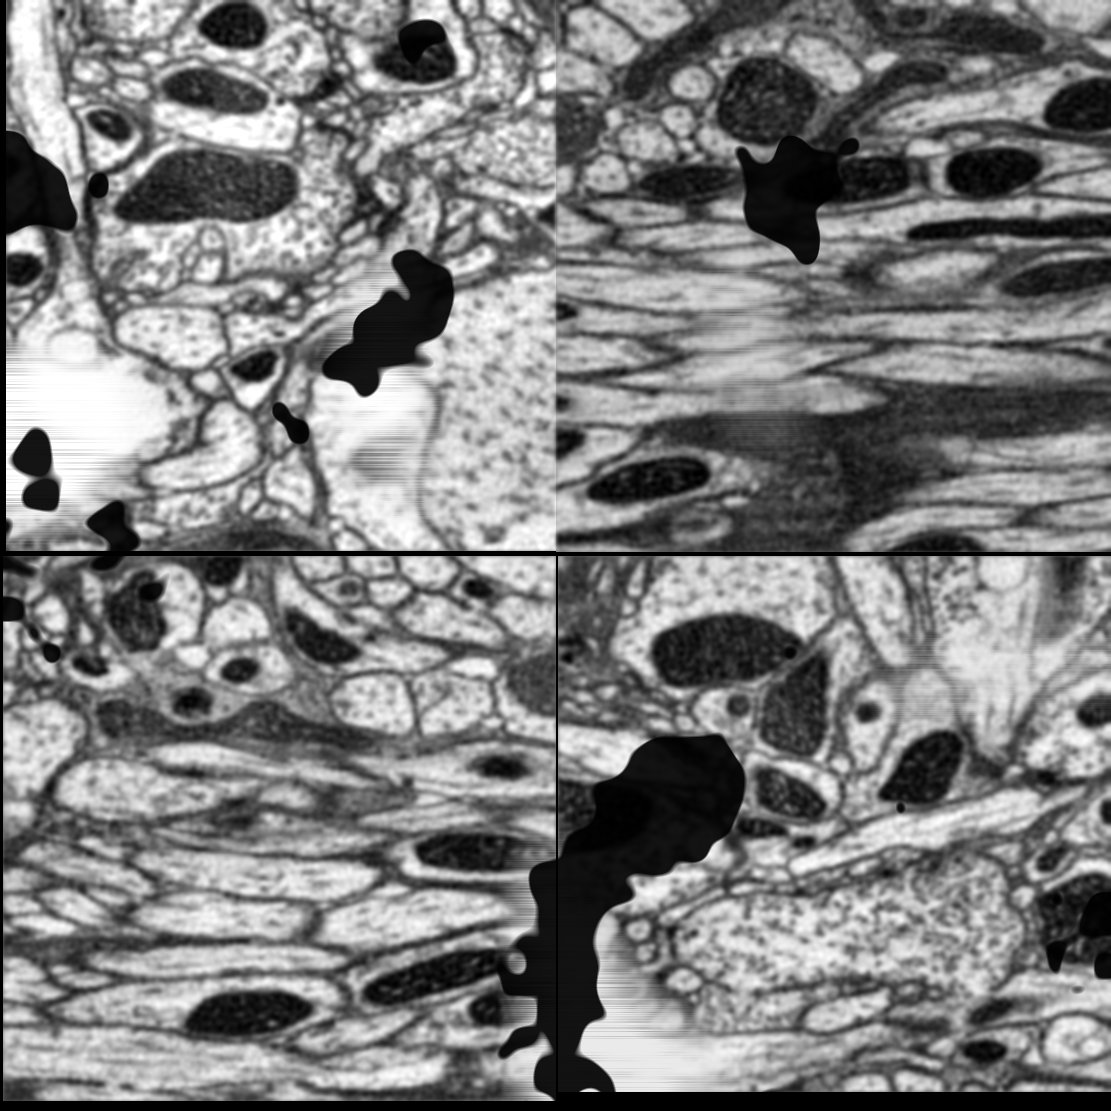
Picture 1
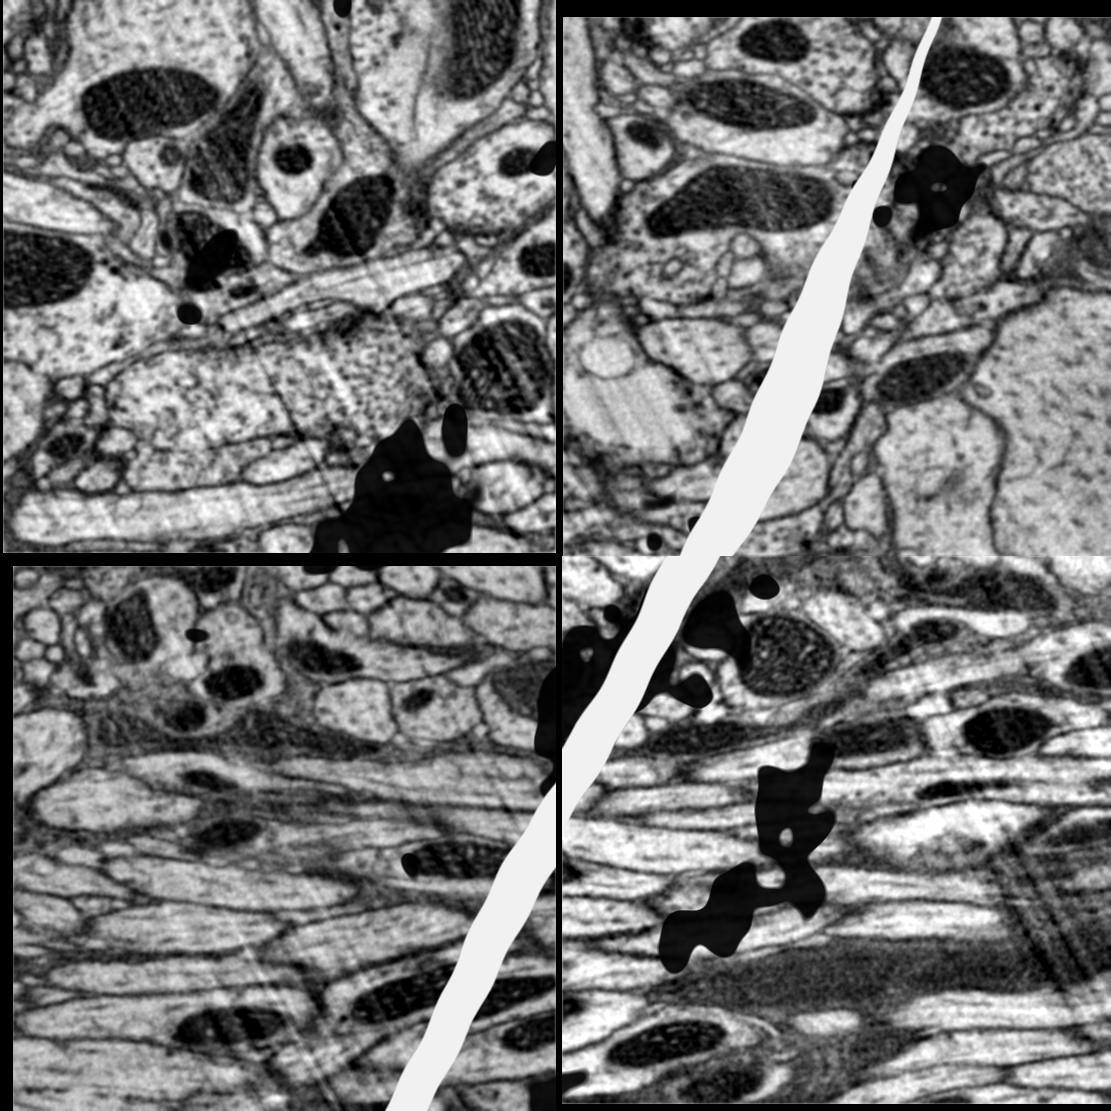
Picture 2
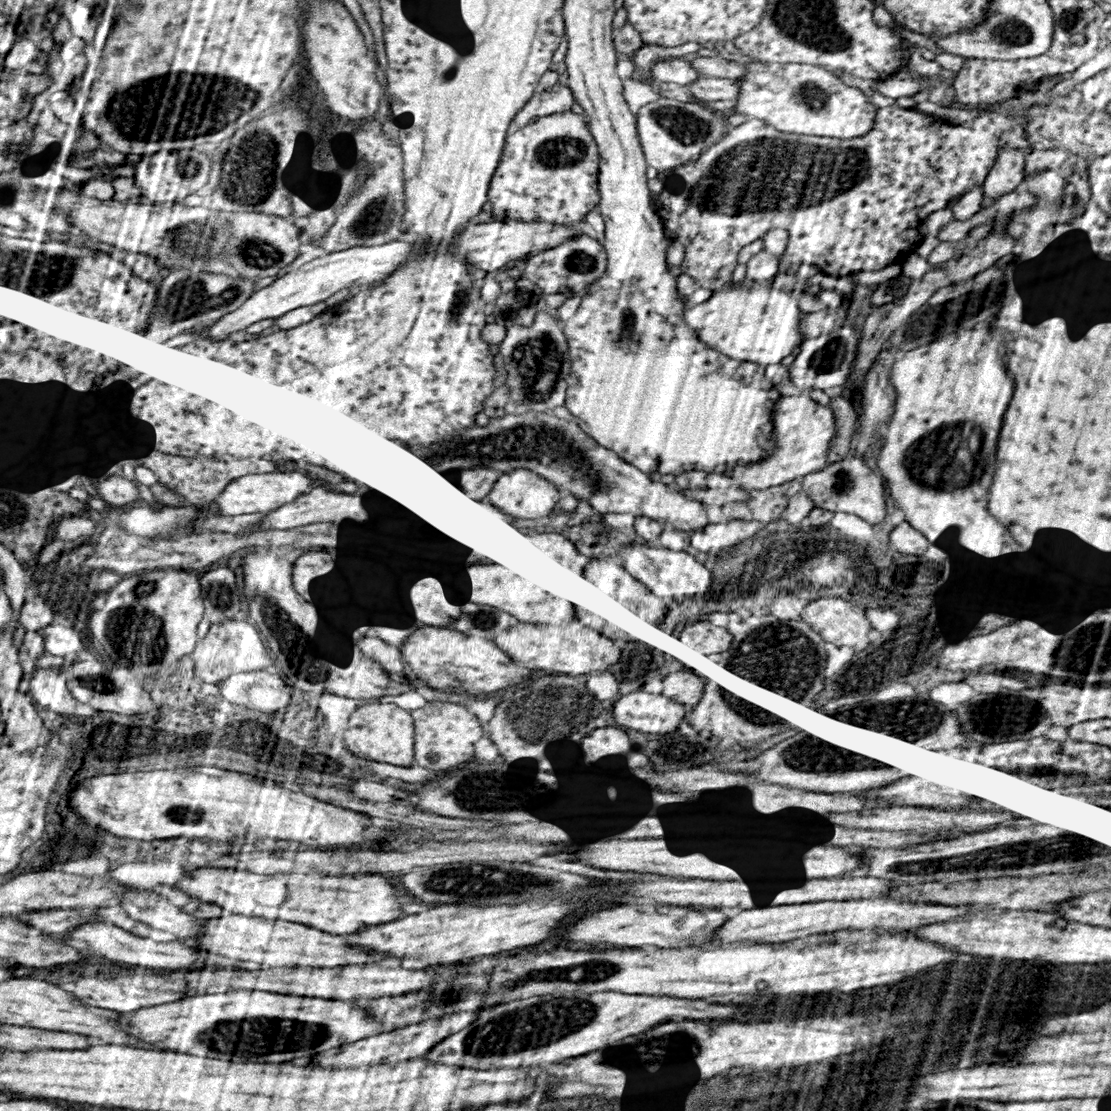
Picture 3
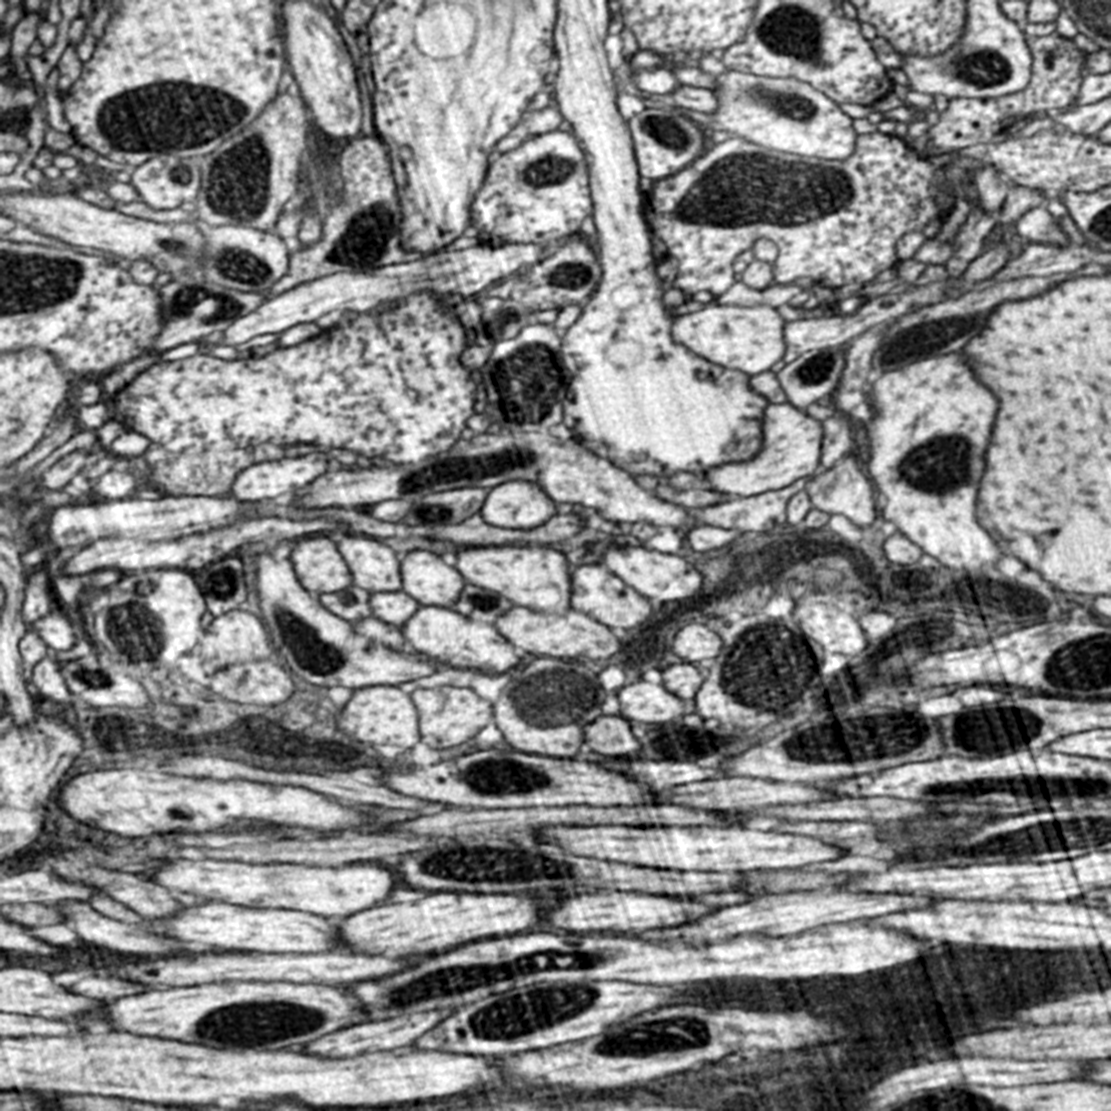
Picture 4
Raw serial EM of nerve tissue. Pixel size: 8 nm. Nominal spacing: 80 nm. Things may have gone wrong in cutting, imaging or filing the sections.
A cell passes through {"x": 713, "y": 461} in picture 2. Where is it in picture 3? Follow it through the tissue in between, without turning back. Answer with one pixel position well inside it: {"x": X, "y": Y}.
{"x": 803, "y": 429}

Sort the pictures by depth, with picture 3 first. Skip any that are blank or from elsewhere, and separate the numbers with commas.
3, 4, 1, 2

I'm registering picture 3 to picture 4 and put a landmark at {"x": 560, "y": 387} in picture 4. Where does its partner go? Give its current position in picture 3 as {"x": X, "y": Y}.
{"x": 567, "y": 373}

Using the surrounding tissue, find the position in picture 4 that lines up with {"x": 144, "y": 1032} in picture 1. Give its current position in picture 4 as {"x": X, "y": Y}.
{"x": 142, "y": 1043}

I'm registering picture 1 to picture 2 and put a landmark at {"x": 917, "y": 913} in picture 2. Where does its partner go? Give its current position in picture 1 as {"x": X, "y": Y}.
{"x": 900, "y": 356}

